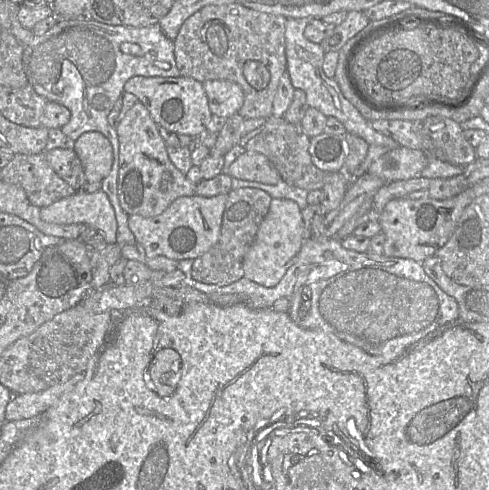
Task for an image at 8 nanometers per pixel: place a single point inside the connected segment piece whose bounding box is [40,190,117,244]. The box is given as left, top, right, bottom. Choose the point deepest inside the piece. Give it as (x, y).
(95, 209)

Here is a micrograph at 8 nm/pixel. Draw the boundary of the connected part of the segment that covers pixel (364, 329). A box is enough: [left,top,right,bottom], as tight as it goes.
[178,237,458,359]

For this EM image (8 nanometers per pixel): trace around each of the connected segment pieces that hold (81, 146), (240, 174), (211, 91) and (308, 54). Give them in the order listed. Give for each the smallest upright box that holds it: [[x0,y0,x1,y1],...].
[[74,131,113,182],[227,151,283,185],[203,80,244,118],[285,18,400,149]]

